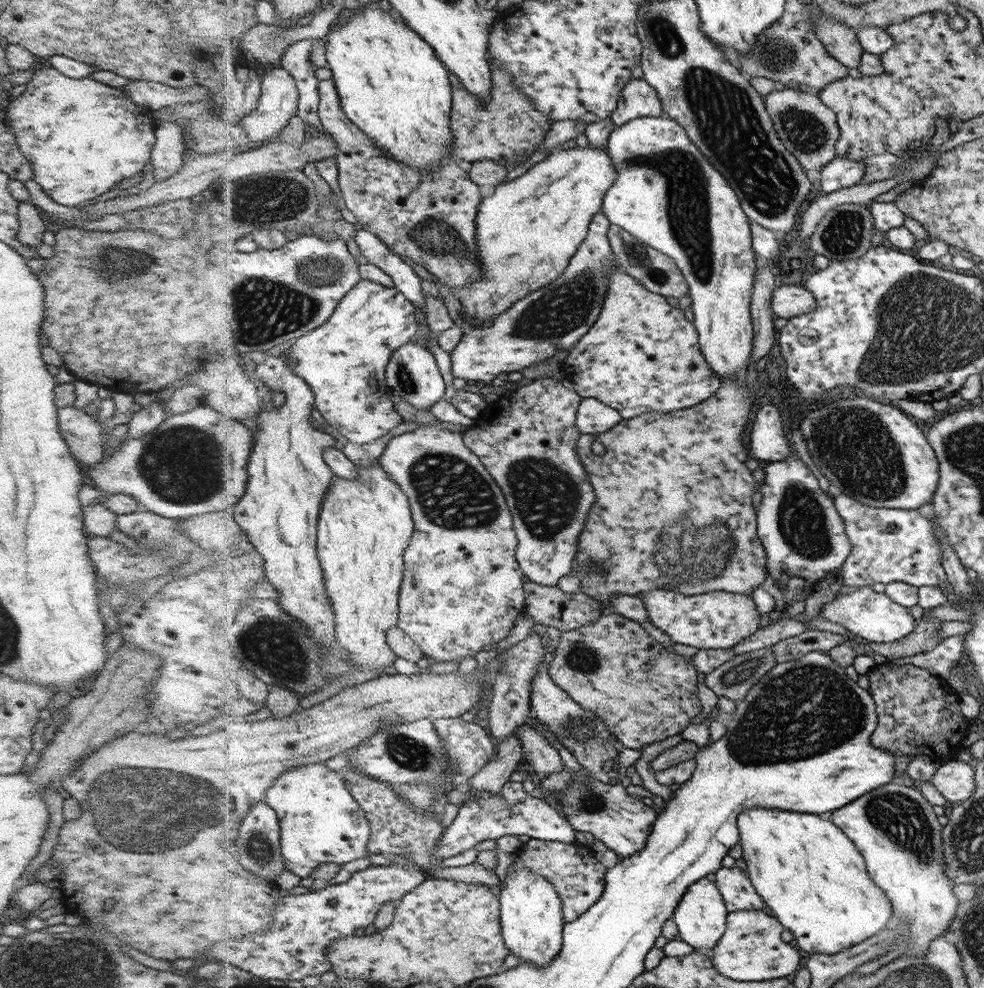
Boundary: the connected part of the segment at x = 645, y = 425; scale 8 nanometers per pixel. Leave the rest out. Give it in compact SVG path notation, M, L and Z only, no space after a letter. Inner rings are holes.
M726 377L721 380L721 388L701 404L691 406L684 410L671 411L666 414L661 412L647 412L638 417L622 419L614 428L601 432L600 434L581 434L578 440L578 452L581 462L587 473L590 482L597 493L597 502L591 508L587 516L587 524L583 528L581 538L579 538L579 550L574 560L574 569L572 574L576 576L581 583L578 592L592 596L594 600L600 601L600 608L609 613L608 604L614 596L618 594L628 594L628 596L639 597L640 594L652 590L674 590L692 596L708 592L732 592L732 594L753 594L758 587L763 587L764 580L768 574L768 552L765 550L761 538L756 538L756 510L752 506L752 492L754 492L754 478L752 472L744 466L744 462L751 458L748 456L748 450L744 446L744 434L746 434L746 424L750 420L750 410L756 400L753 396L755 392L746 385L741 386L738 381ZM598 440L604 446L602 456L594 455L592 451L592 442Z

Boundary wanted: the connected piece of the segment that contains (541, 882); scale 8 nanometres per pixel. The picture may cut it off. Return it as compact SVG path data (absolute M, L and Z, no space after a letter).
M514 868L508 869L500 889L498 898L501 902L501 926L505 945L514 956L518 956L520 963L529 962L533 966L551 964L563 948L566 923L561 897L554 890L553 883L527 868Z

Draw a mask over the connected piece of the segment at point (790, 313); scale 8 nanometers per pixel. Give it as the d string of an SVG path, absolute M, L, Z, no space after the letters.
M782 285L773 293L771 305L779 318L790 319L816 308L817 298L812 291L806 290L806 287Z

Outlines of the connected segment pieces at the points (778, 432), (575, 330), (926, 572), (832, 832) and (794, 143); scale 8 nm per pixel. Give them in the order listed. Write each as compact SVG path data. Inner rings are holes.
M767 404L758 410L750 432L750 454L763 463L784 460L792 448L783 435L781 411Z
M599 212L589 225L588 237L570 258L569 265L555 281L528 293L507 311L499 314L492 324L473 329L461 316L462 301L448 284L436 279L448 315L452 314L456 326L464 330L463 341L450 353L455 378L464 378L473 384L484 385L503 372L522 371L540 362L550 362L558 349L570 350L597 322L609 290L609 274L615 268L616 254L609 243L609 226L612 223Z
M836 494L838 514L843 518L845 532L852 542L852 553L846 557L841 566L841 577L846 588L858 588L871 584L904 582L914 587L944 585L947 574L941 565L941 548L935 536L934 521L922 510L902 510L889 508L874 508L866 506L845 494Z
M747 808L738 818L738 830L741 831L740 845L748 878L769 912L774 913L782 926L792 932L796 946L805 955L842 952L888 928L893 916L893 904L885 892L870 880L856 844L850 842L849 835L831 820L825 820L819 814Z
M773 89L766 95L766 110L770 112L781 142L785 144L806 171L821 172L830 162L837 158L837 141L841 137L837 114L818 95L802 92L799 89Z

